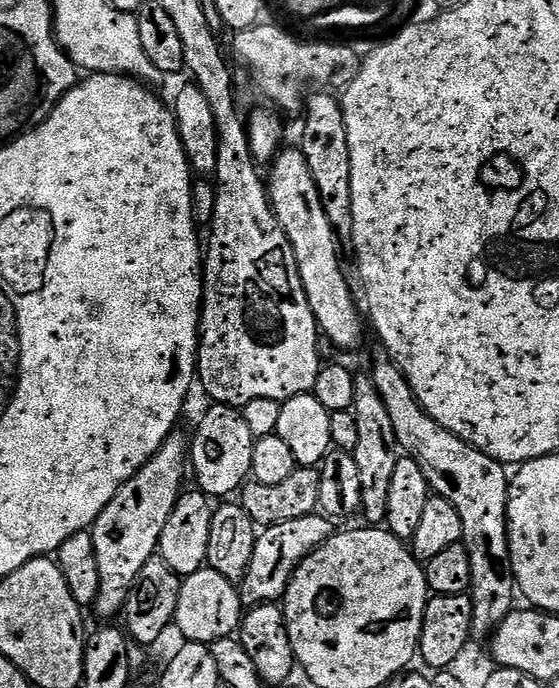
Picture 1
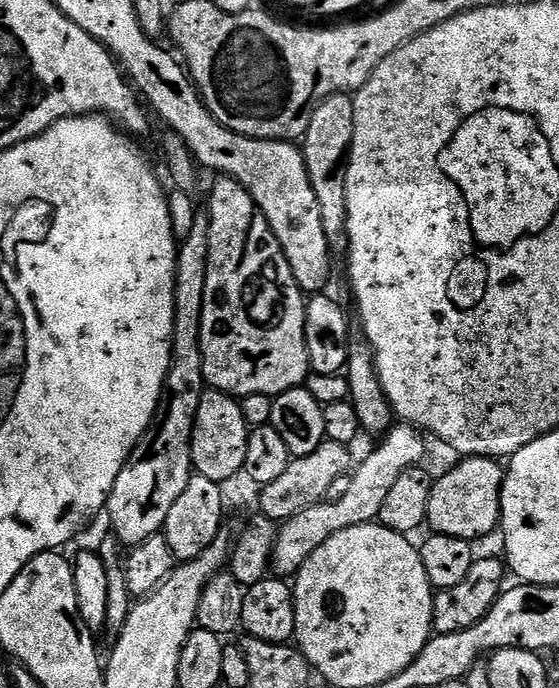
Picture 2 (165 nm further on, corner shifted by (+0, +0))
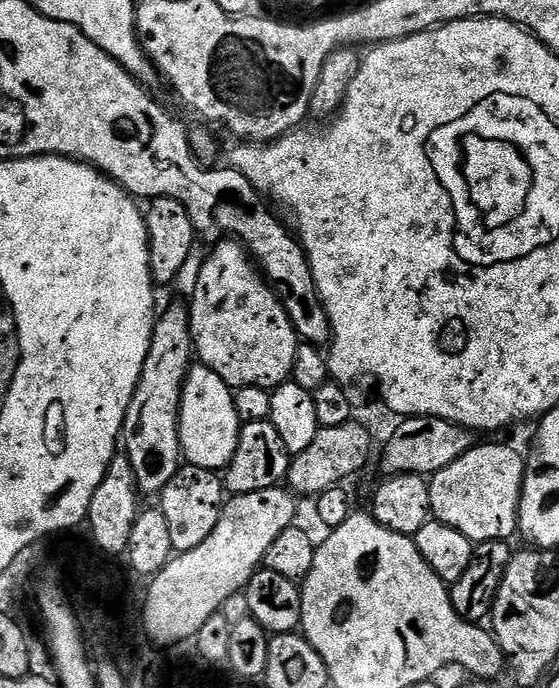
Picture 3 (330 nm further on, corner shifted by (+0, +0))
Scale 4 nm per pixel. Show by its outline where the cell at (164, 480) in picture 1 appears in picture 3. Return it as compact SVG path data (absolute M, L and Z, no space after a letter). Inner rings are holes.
M172 304L168 309L159 313L156 329L152 331L150 354L146 354L146 366L142 366L142 378L138 378L138 386L134 390L134 398L128 407L124 419L122 433L122 452L128 457L130 466L134 466L136 487L141 493L152 492L159 494L170 478L182 466L182 453L180 450L180 403L182 390L188 377L188 371L194 367L194 345L192 342L192 313L189 305Z

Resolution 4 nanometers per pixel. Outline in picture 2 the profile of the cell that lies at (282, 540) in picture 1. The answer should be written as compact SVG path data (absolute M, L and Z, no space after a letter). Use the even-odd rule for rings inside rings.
M397 423L388 429L384 440L364 461L355 465L351 473L350 490L340 500L321 502L302 510L302 514L294 514L294 518L283 521L279 525L274 542L271 575L276 578L292 578L300 571L300 567L326 542L326 538L334 538L338 530L350 530L350 526L371 524L379 517L380 507L390 491L390 486L398 482L398 474L408 468L415 468L424 456L424 440L421 429L411 424Z

